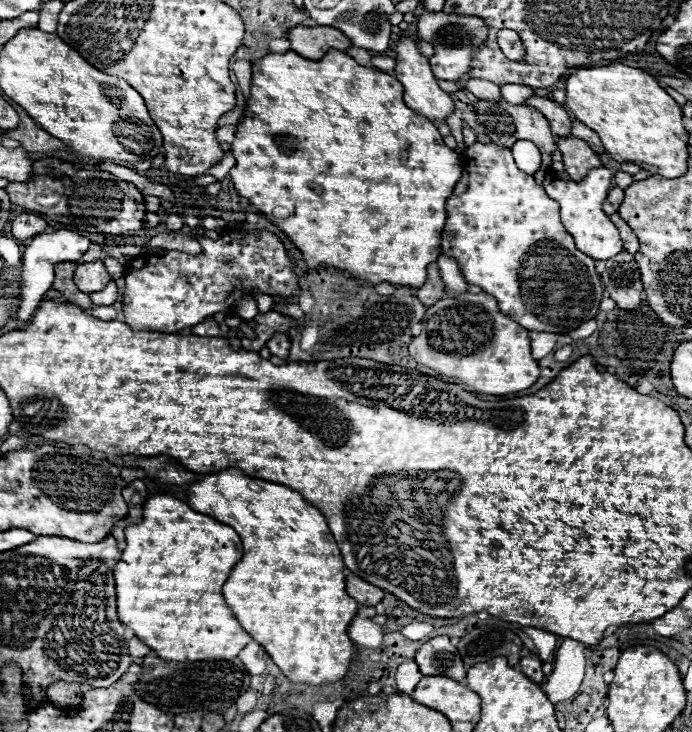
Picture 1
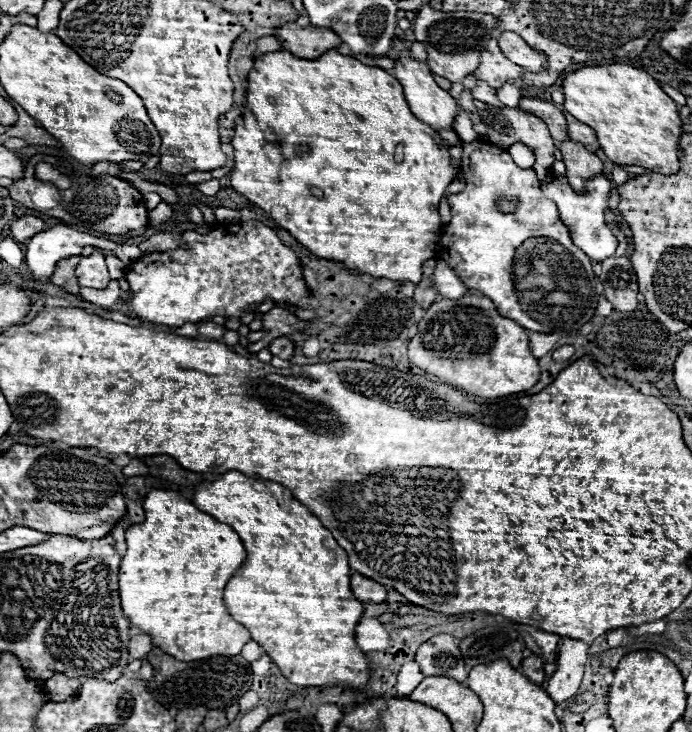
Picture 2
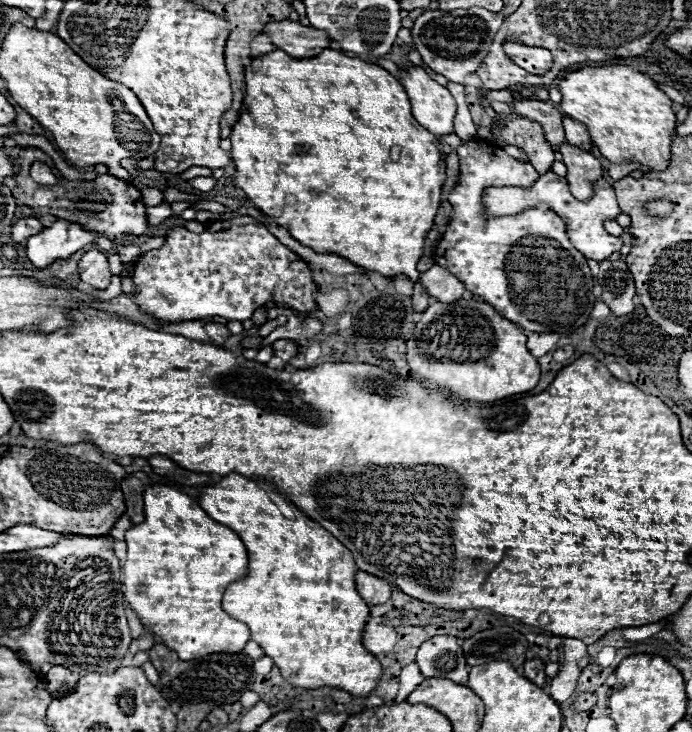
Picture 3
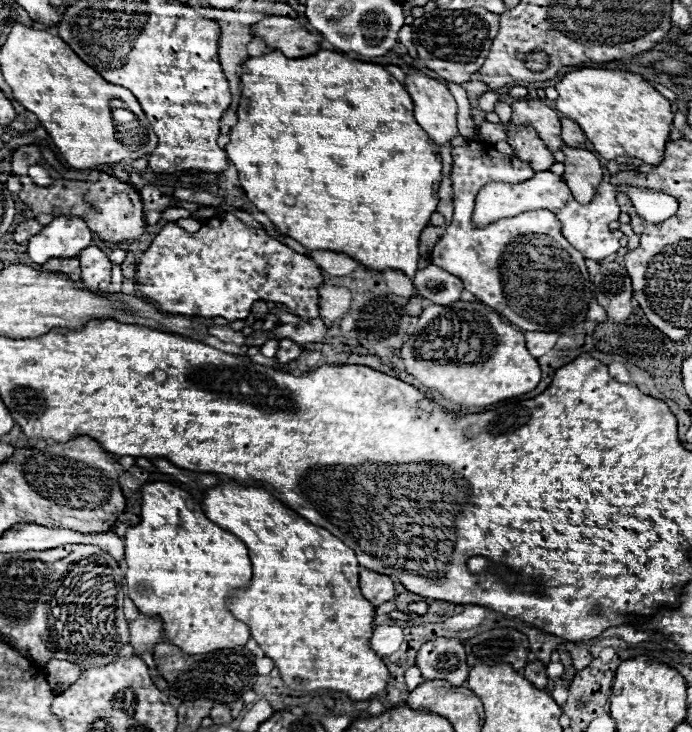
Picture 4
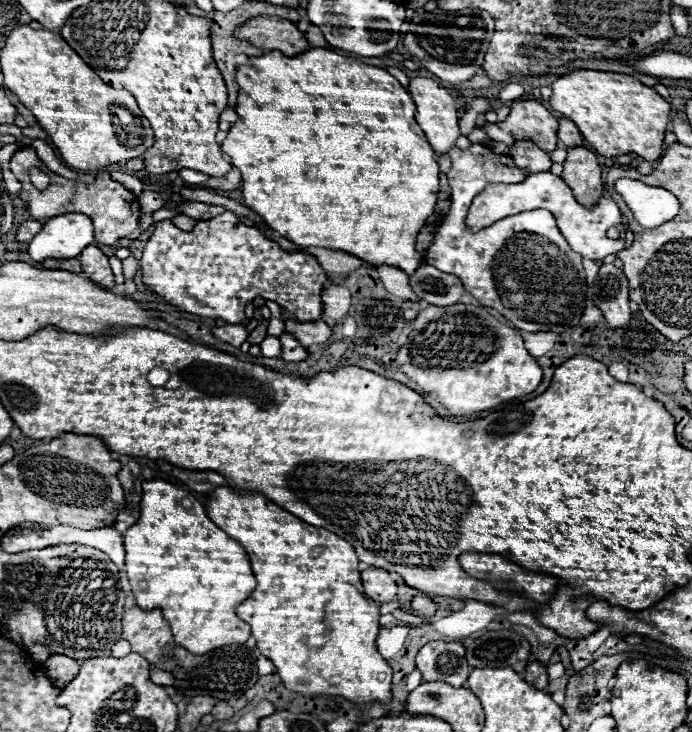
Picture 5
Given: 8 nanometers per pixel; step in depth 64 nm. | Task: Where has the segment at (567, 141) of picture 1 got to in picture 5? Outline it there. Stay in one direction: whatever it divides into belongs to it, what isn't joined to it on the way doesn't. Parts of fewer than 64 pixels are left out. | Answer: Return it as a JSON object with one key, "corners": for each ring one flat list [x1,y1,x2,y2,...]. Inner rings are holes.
{"corners":[[586,148,568,150,562,178,582,206,594,206,594,202,602,196,602,170,596,154]]}

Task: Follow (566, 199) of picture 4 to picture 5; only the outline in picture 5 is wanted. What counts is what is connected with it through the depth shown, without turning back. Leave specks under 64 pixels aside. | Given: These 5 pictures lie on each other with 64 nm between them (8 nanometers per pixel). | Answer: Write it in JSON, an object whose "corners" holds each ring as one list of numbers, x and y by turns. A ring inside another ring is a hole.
{"corners":[[550,172,530,174,520,184,492,184,490,188,482,190,474,198,474,202,468,210,466,226,472,232,476,232,476,230,482,230,482,228,494,224,494,220,502,220,506,216,514,216,518,212,526,212,526,210,534,210,534,208,544,208,554,214,562,236,568,240,570,248,574,252,578,252,582,258,602,260,624,248,624,242,620,238,616,238,616,240,608,238,608,230,614,228,616,224,620,224,620,210,618,210,616,202,610,198,610,190,604,188,604,194,600,196,600,200,592,208,584,208,582,204,576,202,568,184,560,176,554,176]]}

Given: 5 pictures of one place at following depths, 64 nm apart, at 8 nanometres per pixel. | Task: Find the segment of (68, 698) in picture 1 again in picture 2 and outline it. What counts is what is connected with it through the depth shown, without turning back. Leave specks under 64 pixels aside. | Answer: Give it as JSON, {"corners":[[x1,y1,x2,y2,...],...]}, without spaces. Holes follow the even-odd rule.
{"corners":[[54,674,48,682,44,682,44,690,54,702,62,702,78,696,80,678,66,678,64,674]]}

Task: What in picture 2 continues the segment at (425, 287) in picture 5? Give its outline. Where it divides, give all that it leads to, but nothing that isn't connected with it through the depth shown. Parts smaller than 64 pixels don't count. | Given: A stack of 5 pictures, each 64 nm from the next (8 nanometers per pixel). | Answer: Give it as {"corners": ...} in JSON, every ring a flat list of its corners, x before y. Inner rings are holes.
{"corners":[[438,262,432,278,434,278,434,286,438,288,438,292,440,292,442,298,458,300,458,298,462,298,468,292,466,284,462,284,462,280,458,278,458,274,448,264]]}

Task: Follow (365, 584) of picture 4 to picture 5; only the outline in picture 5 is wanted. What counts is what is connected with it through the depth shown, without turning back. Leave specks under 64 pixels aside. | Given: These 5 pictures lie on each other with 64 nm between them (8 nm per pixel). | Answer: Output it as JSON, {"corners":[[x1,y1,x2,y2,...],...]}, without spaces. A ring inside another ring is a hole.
{"corners":[[382,568,362,570,362,584,364,584,364,594,374,602,390,602,396,598,398,592,398,586,392,580,390,572]]}

